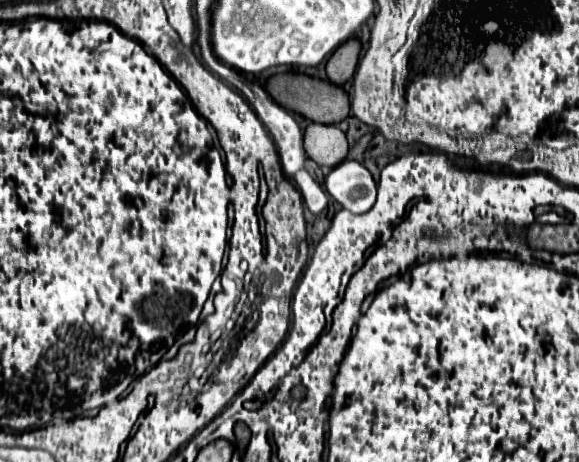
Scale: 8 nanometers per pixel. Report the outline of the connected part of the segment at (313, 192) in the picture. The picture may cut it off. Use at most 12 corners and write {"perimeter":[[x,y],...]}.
{"perimeter":[[306,170],[294,182],[312,214],[328,206],[328,194]]}

